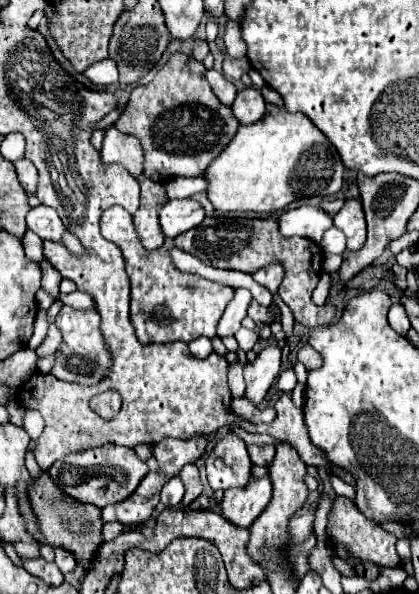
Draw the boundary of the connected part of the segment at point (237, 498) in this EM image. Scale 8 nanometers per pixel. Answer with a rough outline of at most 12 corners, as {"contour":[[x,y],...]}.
{"contour":[[269,474],[225,490],[221,514],[251,526],[273,496]]}

